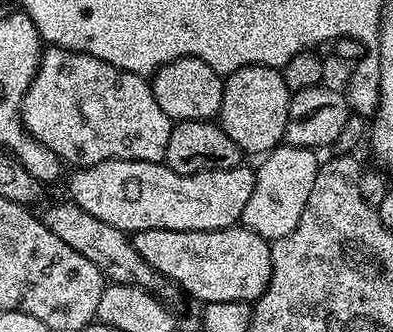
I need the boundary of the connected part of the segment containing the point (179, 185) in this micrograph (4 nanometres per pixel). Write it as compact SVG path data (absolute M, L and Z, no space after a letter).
M105 160L101 164L84 166L76 169L71 179L68 177L67 190L70 201L76 202L89 216L97 220L105 220L105 224L113 224L113 228L134 232L149 228L165 228L181 232L205 232L220 230L236 225L245 212L245 204L249 204L249 196L253 196L255 170L240 164L233 168L214 170L213 172L197 172L196 174L178 174L163 162L138 162L137 160Z

